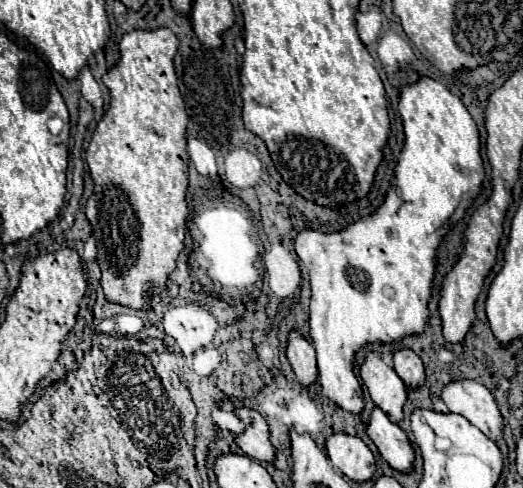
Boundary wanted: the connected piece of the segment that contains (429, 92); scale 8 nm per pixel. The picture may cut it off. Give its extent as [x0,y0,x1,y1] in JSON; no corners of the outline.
[294,77,486,415]

